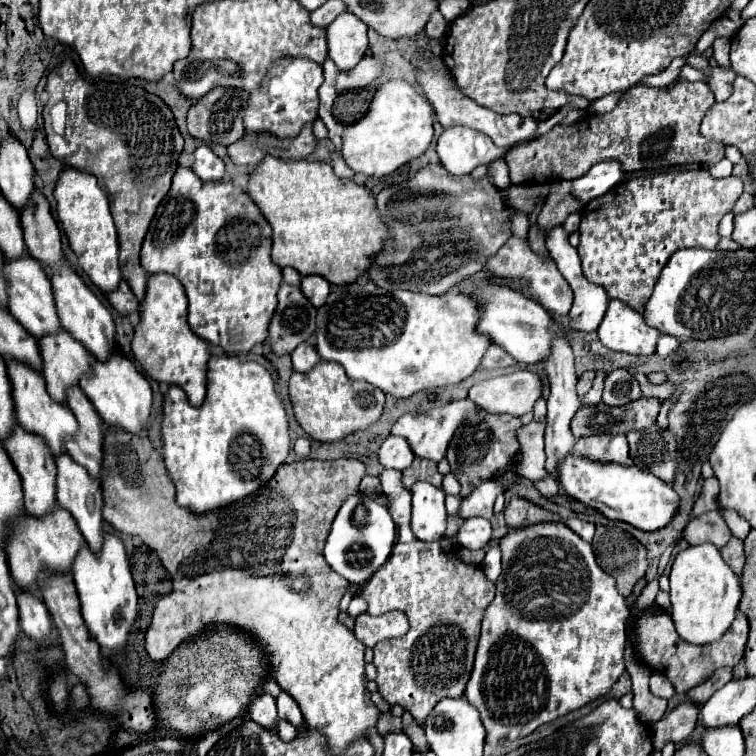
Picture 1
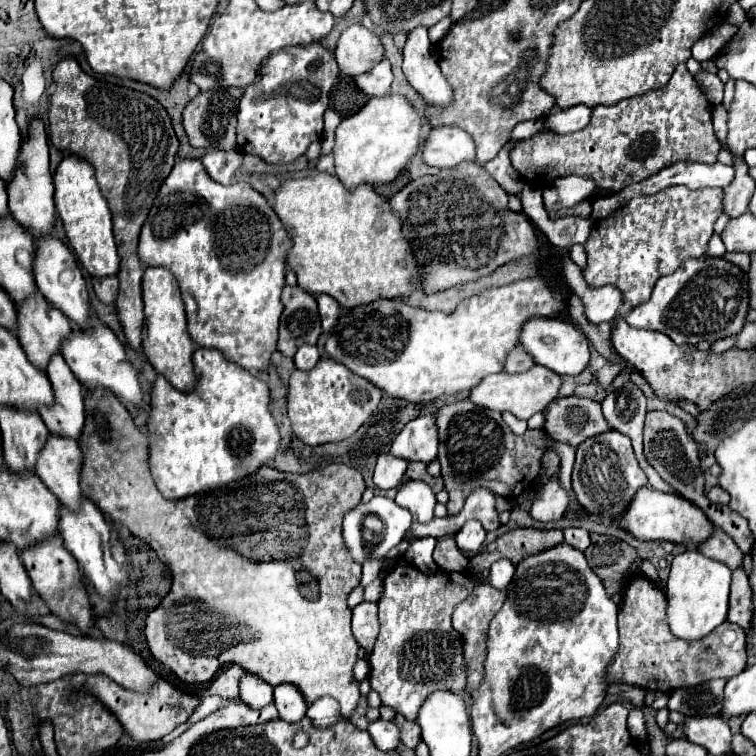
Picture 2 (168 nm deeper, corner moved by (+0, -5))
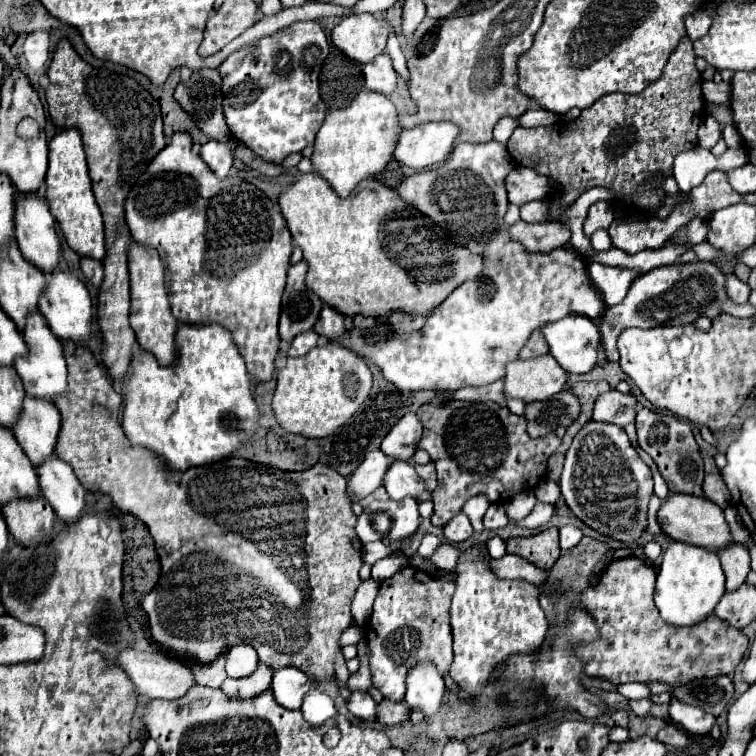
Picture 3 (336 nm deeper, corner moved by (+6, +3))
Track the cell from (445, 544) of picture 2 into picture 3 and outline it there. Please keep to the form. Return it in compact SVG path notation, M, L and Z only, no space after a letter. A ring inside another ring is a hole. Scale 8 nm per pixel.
M426 535L424 539L422 539L422 545L420 545L420 553L422 555L426 555L426 557L432 557L434 555L434 551L440 547L440 537L436 537L436 535Z

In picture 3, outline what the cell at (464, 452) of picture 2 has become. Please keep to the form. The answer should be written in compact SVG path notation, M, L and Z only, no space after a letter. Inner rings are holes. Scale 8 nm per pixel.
M494 401L426 403L418 409L418 417L424 423L420 447L428 451L438 473L438 487L432 493L434 525L448 523L472 495L484 493L492 503L506 503L516 493L534 489L546 473L548 457L562 443L556 433L532 439L526 431L526 419Z

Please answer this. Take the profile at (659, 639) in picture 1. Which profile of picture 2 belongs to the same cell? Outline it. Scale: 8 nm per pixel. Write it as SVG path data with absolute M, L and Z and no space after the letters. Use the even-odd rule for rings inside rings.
M634 577L628 583L628 587L624 591L622 607L618 611L620 647L612 659L612 665L606 667L606 679L610 683L628 683L628 685L642 687L646 691L668 693L668 691L674 691L680 687L694 687L694 685L700 685L700 683L710 681L710 679L720 679L720 677L730 679L730 677L744 671L744 667L746 667L746 633L742 631L742 627L726 621L726 623L718 625L706 639L682 641L670 633L664 607L666 607L664 591L658 585L654 585L650 579Z

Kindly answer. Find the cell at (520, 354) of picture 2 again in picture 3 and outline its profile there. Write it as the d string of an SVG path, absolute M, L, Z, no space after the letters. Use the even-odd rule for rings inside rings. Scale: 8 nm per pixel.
M534 331L530 335L530 339L526 341L526 345L522 347L520 359L532 359L532 357L538 357L538 355L544 355L544 353L548 353L548 345L544 343L542 335L538 331Z

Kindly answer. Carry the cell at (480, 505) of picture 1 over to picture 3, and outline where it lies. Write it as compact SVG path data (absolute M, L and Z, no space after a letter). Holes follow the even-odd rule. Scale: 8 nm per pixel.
M492 503L492 505L488 507L486 515L484 515L484 529L498 529L498 527L504 527L504 525L508 525L508 523L510 523L510 519L506 517L504 509L502 509L500 505Z

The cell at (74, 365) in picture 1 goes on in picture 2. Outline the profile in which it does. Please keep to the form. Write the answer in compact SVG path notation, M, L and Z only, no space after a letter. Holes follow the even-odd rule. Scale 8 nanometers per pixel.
M34 291L34 299L26 307L16 309L20 345L38 369L46 369L50 357L60 353L60 345L70 333L70 321L62 311L54 311L40 291Z

